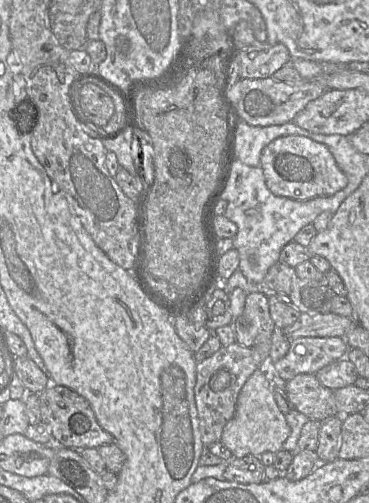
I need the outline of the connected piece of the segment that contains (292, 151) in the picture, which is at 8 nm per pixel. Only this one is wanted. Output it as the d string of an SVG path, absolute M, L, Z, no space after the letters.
M300 135L282 136L269 143L262 151L261 167L264 170L267 187L274 195L296 200L331 196L345 188L348 184L346 174L338 167L327 145Z

